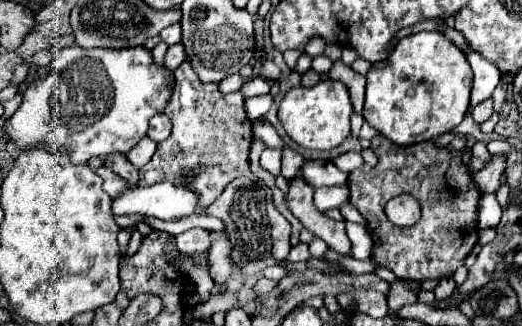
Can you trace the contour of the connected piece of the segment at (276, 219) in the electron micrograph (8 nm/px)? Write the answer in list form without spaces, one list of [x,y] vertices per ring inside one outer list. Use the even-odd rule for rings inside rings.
[[[269,198],[269,220],[271,220],[271,238],[273,238],[271,254],[275,260],[285,260],[291,250],[291,244],[289,244],[291,222],[275,208],[273,198]]]

